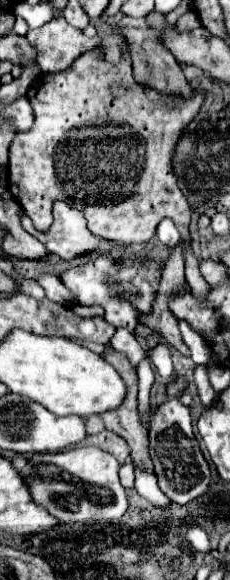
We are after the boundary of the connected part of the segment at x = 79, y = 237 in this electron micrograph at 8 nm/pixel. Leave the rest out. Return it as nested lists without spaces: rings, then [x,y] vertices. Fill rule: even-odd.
[[[58,200],[54,202],[54,222],[52,222],[52,234],[38,232],[32,226],[32,220],[22,212],[22,226],[26,232],[30,232],[34,238],[38,238],[52,254],[58,254],[62,260],[74,260],[78,256],[86,256],[94,250],[98,250],[102,238],[94,236],[88,226],[82,212],[76,208],[70,208],[70,204]]]

